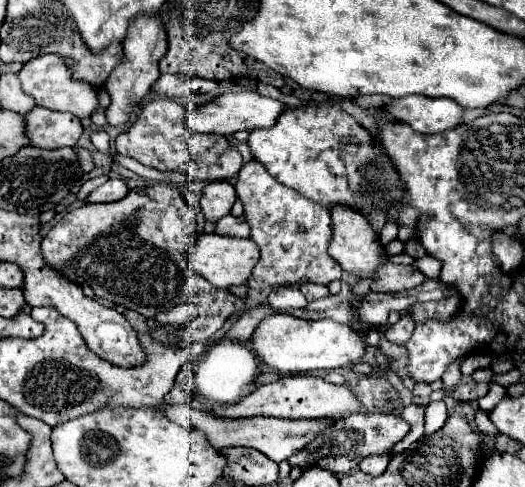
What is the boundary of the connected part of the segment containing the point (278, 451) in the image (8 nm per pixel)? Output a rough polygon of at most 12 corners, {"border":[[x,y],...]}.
{"border":[[190,403],[162,413],[216,449],[250,447],[276,463],[334,419],[224,419]]}

